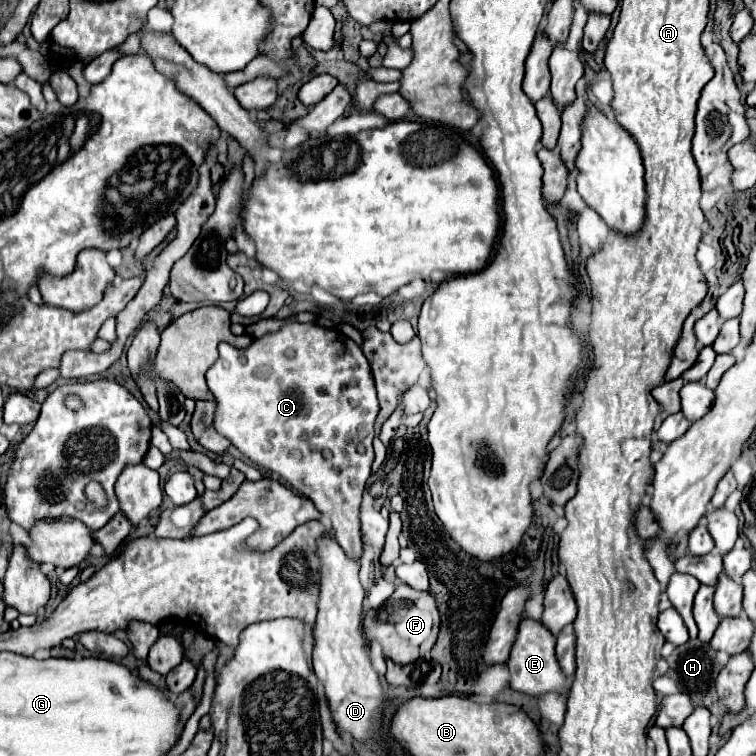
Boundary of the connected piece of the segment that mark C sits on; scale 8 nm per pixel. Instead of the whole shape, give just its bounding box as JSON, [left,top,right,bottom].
[207,322,379,560]

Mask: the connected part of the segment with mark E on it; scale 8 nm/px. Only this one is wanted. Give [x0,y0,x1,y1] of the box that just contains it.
[509,618,569,696]

